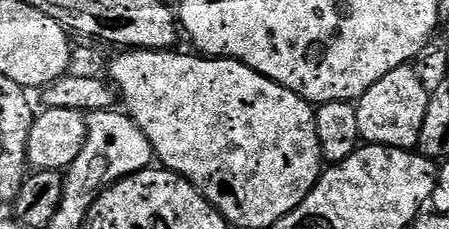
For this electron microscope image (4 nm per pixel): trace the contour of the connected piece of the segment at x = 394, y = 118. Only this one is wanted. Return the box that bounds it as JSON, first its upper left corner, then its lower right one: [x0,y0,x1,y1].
[355,64,430,150]

